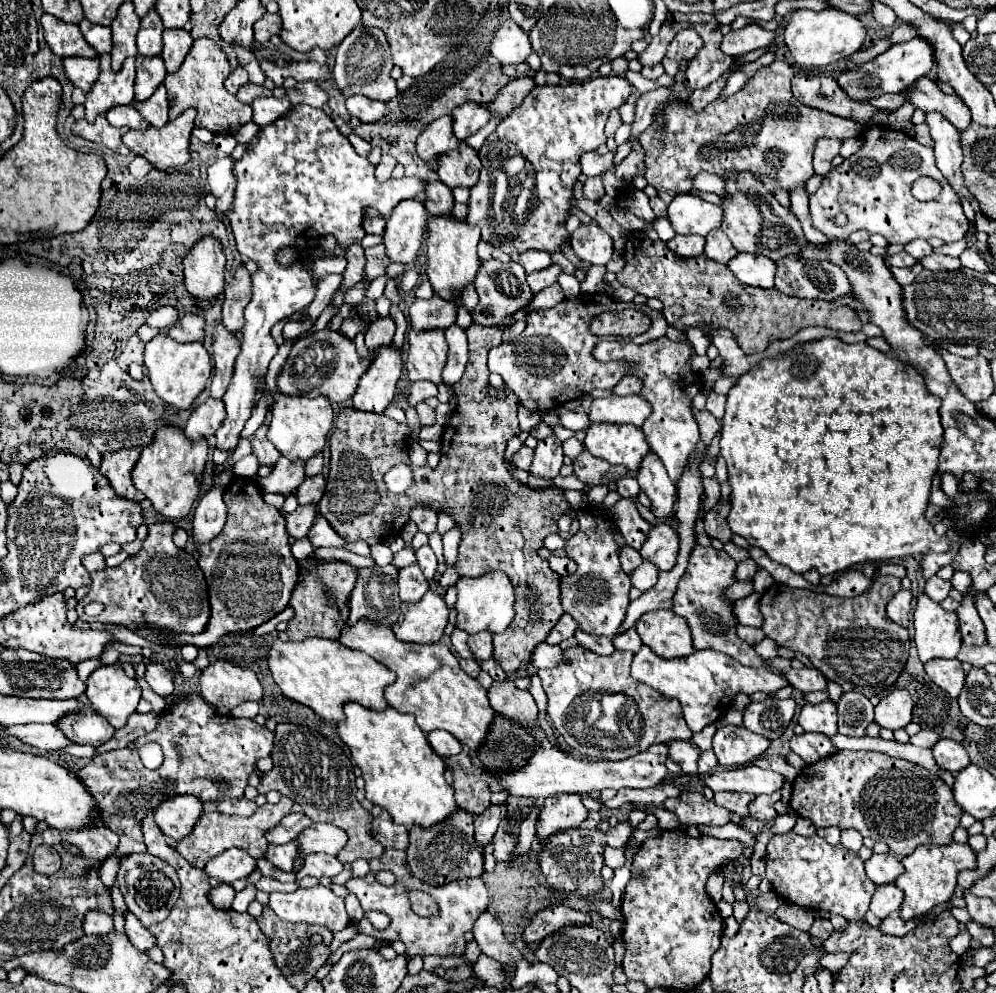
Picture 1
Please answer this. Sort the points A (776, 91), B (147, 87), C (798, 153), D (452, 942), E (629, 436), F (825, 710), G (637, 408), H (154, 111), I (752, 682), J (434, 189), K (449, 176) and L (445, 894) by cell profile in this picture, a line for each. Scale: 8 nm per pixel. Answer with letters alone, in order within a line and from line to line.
A C
B
D L
E
F
G
H
I
J
K

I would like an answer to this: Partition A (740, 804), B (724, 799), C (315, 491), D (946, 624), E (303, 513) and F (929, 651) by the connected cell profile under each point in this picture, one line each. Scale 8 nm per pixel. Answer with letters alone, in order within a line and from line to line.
A B
C
D F
E

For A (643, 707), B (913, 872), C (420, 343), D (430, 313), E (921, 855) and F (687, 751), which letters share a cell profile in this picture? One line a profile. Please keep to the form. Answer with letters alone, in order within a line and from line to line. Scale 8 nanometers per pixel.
A
B E
C
D
F

